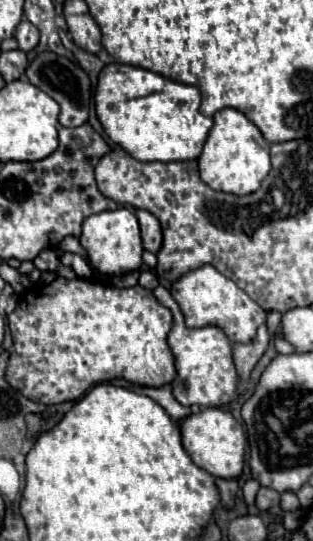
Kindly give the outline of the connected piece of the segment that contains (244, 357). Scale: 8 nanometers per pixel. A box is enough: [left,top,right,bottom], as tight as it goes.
[233,323,269,381]

